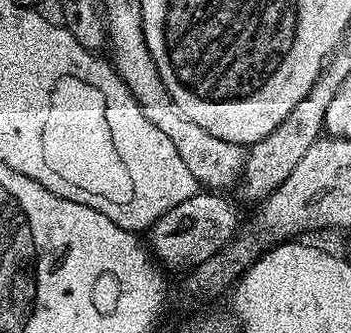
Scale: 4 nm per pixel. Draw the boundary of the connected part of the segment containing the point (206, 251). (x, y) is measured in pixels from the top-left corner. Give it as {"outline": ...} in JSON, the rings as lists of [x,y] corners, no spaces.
{"outline":[[[199,191],[191,195],[191,199],[179,203],[179,207],[171,207],[167,215],[153,222],[147,230],[147,245],[152,256],[166,270],[191,271],[199,263],[211,259],[211,255],[215,255],[223,247],[227,247],[237,236],[243,222],[236,203],[225,197],[228,196],[217,191]]]}

